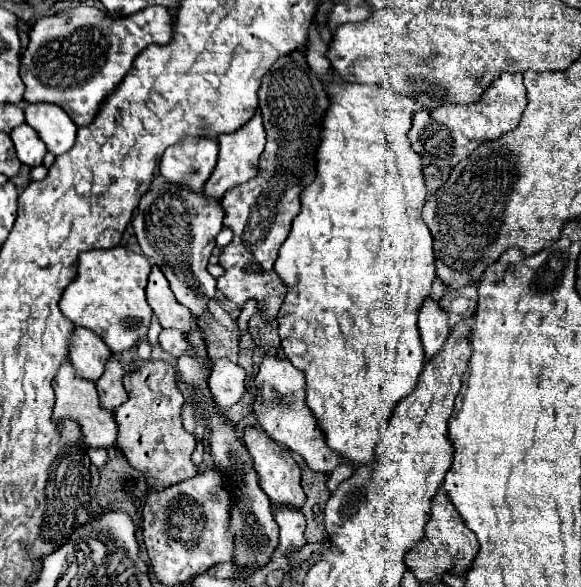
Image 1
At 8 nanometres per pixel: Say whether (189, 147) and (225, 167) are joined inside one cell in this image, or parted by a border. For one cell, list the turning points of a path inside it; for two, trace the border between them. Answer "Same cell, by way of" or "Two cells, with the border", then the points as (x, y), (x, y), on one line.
Two cells, with the border (201, 193), (208, 178), (212, 175), (217, 162), (219, 152), (217, 139)

